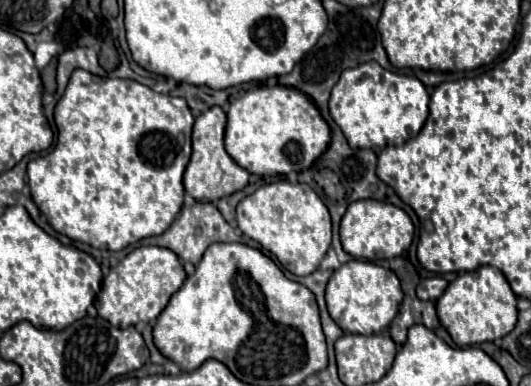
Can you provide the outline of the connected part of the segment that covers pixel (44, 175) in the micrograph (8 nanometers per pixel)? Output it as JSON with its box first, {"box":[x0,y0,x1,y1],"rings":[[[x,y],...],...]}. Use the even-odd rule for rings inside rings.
{"box":[28,70,194,250],"rings":[[[74,70],[64,96],[56,104],[54,122],[56,122],[56,128],[58,128],[58,142],[56,142],[56,146],[50,154],[36,158],[28,164],[28,184],[30,184],[30,190],[32,190],[32,200],[36,202],[40,212],[48,218],[50,226],[56,232],[66,234],[72,240],[90,244],[94,248],[122,250],[122,248],[126,248],[126,246],[130,246],[130,244],[134,244],[142,238],[158,236],[158,234],[164,234],[168,230],[168,226],[172,224],[172,220],[176,218],[176,214],[180,212],[180,208],[184,204],[184,182],[182,182],[182,178],[184,178],[184,170],[186,170],[186,166],[190,162],[190,154],[192,154],[190,136],[192,136],[194,116],[192,116],[184,98],[172,98],[172,96],[166,96],[166,94],[158,94],[158,92],[150,90],[148,86],[138,84],[134,80],[104,78],[104,76],[90,74],[86,70]]]}

